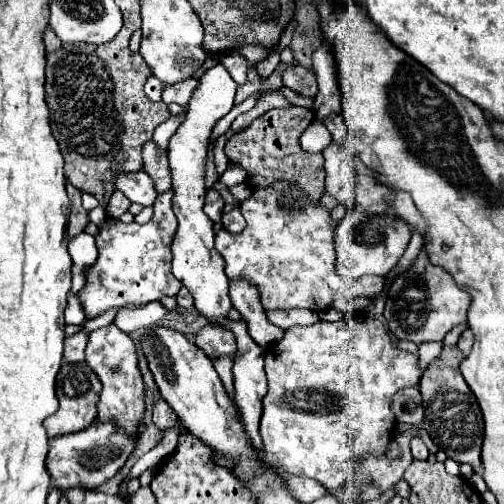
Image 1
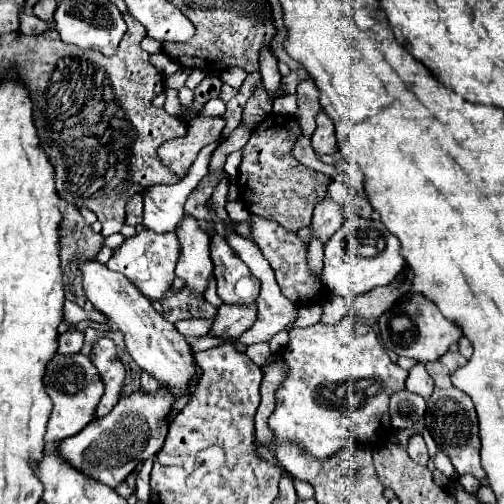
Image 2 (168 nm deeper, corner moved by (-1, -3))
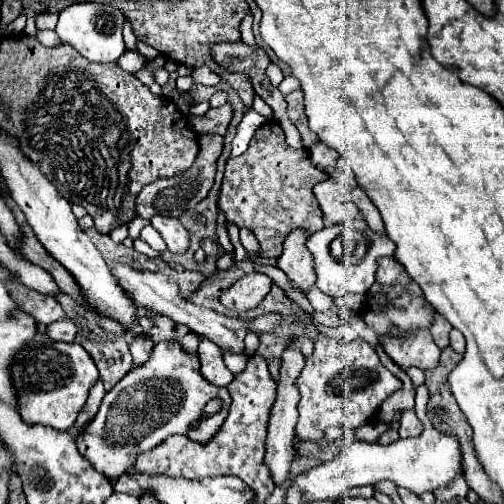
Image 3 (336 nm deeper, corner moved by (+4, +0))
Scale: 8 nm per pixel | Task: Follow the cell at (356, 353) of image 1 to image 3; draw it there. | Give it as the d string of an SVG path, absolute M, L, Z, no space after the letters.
M321 333L315 341L315 353L305 361L297 379L297 387L301 391L297 435L305 441L317 441L327 427L357 429L367 425L381 403L401 389L403 383L381 365L375 349L367 341L333 339Z

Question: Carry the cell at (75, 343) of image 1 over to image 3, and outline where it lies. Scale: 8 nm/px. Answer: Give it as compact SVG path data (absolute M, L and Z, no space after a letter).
M63 317L63 319L47 325L47 331L45 331L45 333L47 333L47 337L53 339L53 341L67 341L67 343L71 343L71 341L75 341L77 327L75 327L75 323L73 323L71 319Z

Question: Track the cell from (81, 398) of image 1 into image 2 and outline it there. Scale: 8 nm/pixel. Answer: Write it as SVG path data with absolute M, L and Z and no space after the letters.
M56 354L46 368L44 384L46 384L48 396L54 402L54 410L52 410L52 416L46 426L46 436L44 436L46 442L60 442L68 436L74 436L86 424L90 424L94 420L96 406L102 398L104 386L102 386L96 366L90 362L88 356L84 356L84 354L74 354L74 356Z

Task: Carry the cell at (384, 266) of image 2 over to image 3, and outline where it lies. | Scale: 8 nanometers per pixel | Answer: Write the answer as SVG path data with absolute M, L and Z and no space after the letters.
M343 223L339 225L331 225L331 227L325 227L317 233L313 233L309 239L307 239L307 249L309 253L313 255L313 263L315 263L315 273L317 273L317 281L315 285L329 297L343 297L343 295L353 295L353 293L365 293L373 283L375 283L375 271L377 271L377 257L383 257L383 255L391 255L395 251L395 243L387 237L387 235L377 235L373 231L369 231L369 247L367 247L367 253L365 257L361 259L361 263L357 265L345 265L341 261L337 261L333 255L331 255L331 241L345 229Z

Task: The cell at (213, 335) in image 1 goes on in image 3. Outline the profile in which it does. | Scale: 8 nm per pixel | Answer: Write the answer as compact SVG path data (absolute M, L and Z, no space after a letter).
M253 271L241 277L233 287L229 287L221 295L221 303L231 311L243 313L257 307L269 291L271 291L271 279L263 273Z

